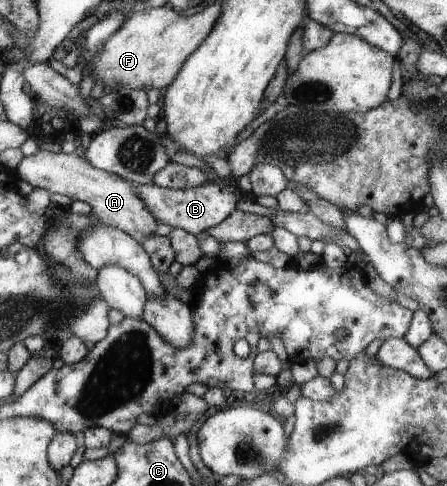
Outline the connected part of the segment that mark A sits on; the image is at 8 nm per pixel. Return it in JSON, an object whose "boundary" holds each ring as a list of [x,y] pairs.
{"boundary":[[[38,150],[35,155],[24,156],[16,172],[18,177],[33,186],[35,191],[45,189],[50,193],[68,196],[72,201],[89,204],[100,222],[129,234],[136,242],[141,243],[146,237],[156,234],[155,228],[158,223],[136,196],[135,184],[94,168],[83,157],[81,150],[72,154]]]}

